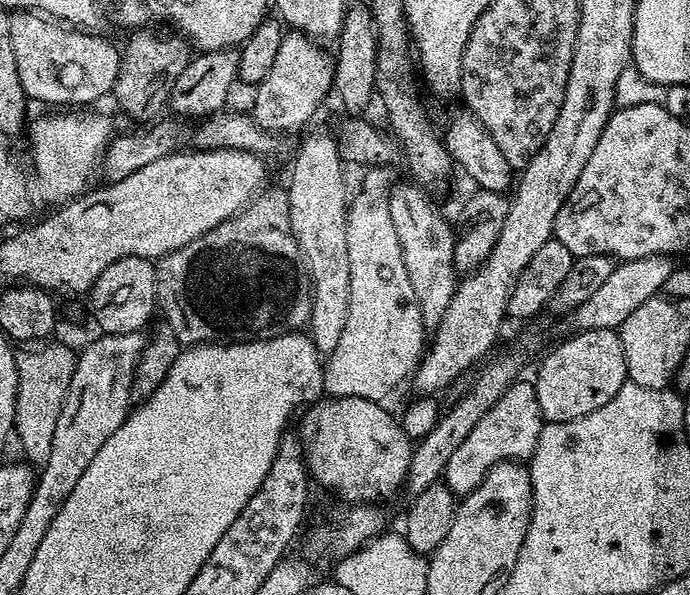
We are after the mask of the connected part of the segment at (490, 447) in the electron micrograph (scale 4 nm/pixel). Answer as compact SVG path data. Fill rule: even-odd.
M524 378L517 379L494 402L486 414L478 421L478 426L466 434L462 446L450 454L450 462L446 462L442 480L448 485L449 491L457 498L463 498L471 494L486 478L488 471L495 464L505 462L528 462L531 461L534 450L538 446L538 434L543 430L546 421L540 415L540 407L536 401L536 385L524 381Z

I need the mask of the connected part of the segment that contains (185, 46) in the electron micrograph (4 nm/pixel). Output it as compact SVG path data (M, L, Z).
M131 31L126 46L121 51L119 73L111 97L117 106L130 118L138 122L152 119L158 112L154 102L160 88L176 80L193 57L191 45L180 34L169 32L162 36L142 38L139 31Z

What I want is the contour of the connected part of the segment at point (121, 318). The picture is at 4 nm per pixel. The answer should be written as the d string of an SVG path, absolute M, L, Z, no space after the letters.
M137 256L122 258L106 270L102 270L100 277L94 282L90 299L90 316L95 327L104 334L130 334L140 332L148 324L152 312L157 311L156 281L158 268L153 261L143 260Z

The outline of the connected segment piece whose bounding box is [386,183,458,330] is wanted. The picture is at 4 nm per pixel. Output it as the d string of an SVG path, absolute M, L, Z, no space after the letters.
M412 184L398 185L386 197L386 203L390 210L390 222L394 222L394 234L398 234L410 286L414 286L414 298L420 307L422 322L425 329L435 330L446 314L446 306L450 306L450 298L456 293L458 283L458 273L454 266L456 233L453 225L448 225L444 221L443 214L428 201L429 193L423 187Z

